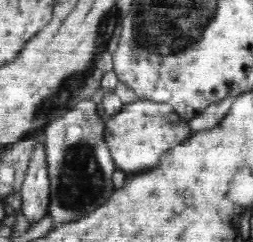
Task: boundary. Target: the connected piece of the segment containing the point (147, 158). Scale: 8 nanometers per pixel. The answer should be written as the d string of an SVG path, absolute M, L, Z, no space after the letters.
M139 99L122 104L119 112L103 118L103 142L115 169L130 177L159 164L163 154L189 138L187 121L179 119L171 105Z

